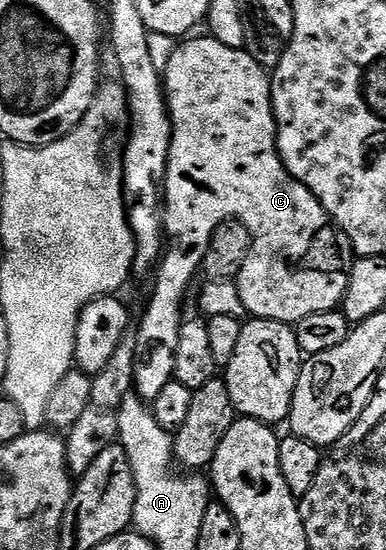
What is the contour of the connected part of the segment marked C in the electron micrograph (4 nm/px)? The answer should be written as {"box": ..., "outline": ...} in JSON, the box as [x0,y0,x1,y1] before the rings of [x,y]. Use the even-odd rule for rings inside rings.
{"box":[134,37,354,401],"outline":[[[188,37],[183,40],[177,46],[176,51],[170,57],[170,61],[162,68],[162,78],[164,80],[164,94],[168,101],[168,114],[172,116],[172,144],[170,145],[170,149],[168,150],[168,172],[166,173],[166,177],[164,178],[164,182],[162,184],[164,189],[164,202],[166,204],[166,214],[164,217],[164,226],[166,228],[166,250],[158,264],[158,272],[155,274],[156,278],[156,285],[154,287],[154,291],[152,293],[152,297],[148,301],[148,308],[144,311],[144,316],[140,319],[140,328],[134,331],[136,336],[136,368],[134,369],[134,391],[135,394],[139,395],[141,399],[145,401],[151,401],[158,397],[158,393],[162,393],[162,388],[170,382],[173,382],[174,379],[174,357],[178,353],[178,333],[180,332],[180,325],[182,322],[182,316],[185,314],[184,311],[184,298],[188,295],[188,286],[192,283],[192,278],[195,275],[198,275],[198,272],[203,268],[204,265],[204,258],[206,257],[206,249],[208,248],[208,242],[210,241],[210,237],[214,233],[214,229],[218,229],[218,225],[222,225],[222,221],[226,221],[233,213],[235,218],[243,219],[244,224],[252,230],[252,248],[250,249],[250,253],[246,257],[246,265],[242,265],[242,269],[240,270],[240,274],[238,276],[238,286],[240,289],[240,296],[242,297],[242,305],[244,306],[245,312],[253,319],[273,319],[274,321],[278,321],[279,323],[286,323],[289,325],[295,325],[300,322],[301,319],[305,319],[306,317],[310,317],[314,313],[322,313],[323,311],[334,311],[337,310],[344,302],[344,294],[346,293],[346,289],[348,288],[348,273],[352,269],[352,265],[354,262],[354,252],[352,246],[350,245],[350,241],[346,237],[346,233],[342,233],[339,227],[333,223],[330,216],[328,216],[324,210],[322,209],[322,205],[319,201],[317,201],[311,193],[301,185],[299,181],[294,178],[284,167],[283,161],[280,160],[280,150],[276,147],[276,118],[274,117],[274,113],[272,112],[272,80],[270,78],[269,72],[265,71],[264,68],[258,65],[258,61],[254,61],[254,57],[250,57],[247,51],[239,48],[239,47],[231,47],[230,45],[222,45],[222,41],[218,41],[217,39],[213,39],[211,37],[205,37],[205,39],[192,39],[196,37]],[[196,151],[212,151],[213,159],[212,159],[212,175],[216,179],[192,179],[196,175]],[[220,183],[232,183],[232,200],[228,203],[228,191],[224,187],[220,187]]]}

